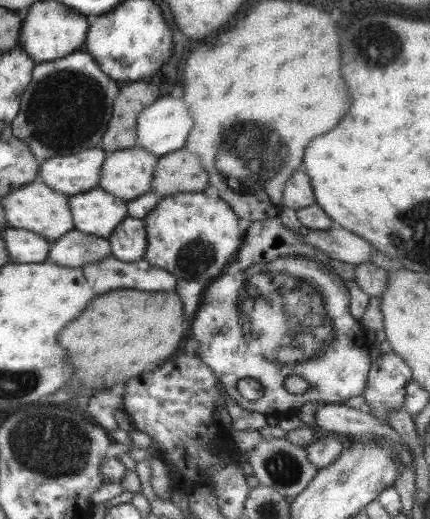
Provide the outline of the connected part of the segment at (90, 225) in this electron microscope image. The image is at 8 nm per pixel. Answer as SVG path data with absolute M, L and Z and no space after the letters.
M95 186L68 197L73 229L106 239L126 217L126 201Z

